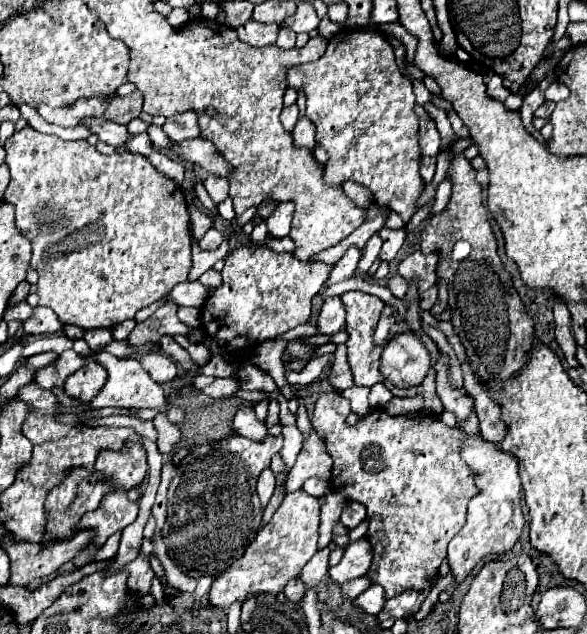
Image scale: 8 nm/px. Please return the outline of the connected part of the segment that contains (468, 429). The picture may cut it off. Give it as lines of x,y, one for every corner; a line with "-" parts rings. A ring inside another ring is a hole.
472,411
472,415
468,415
464,421
456,421
456,427
460,427
464,433
472,433
472,435
478,435
478,417
476,413

